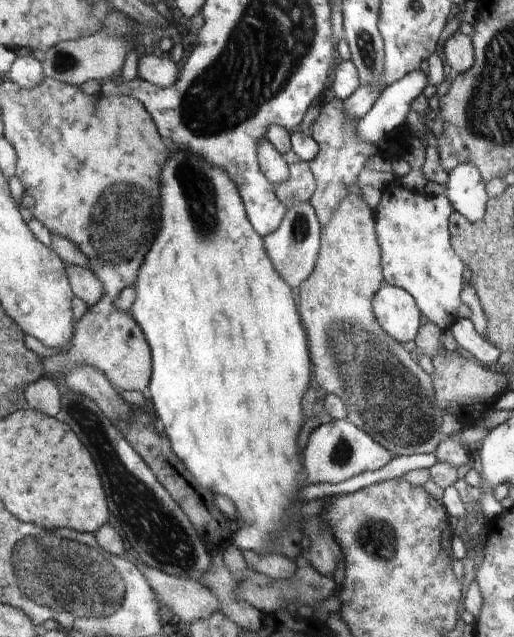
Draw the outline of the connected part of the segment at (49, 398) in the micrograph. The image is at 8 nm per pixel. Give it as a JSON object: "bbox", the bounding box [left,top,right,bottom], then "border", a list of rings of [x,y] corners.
{"bbox":[24,374,61,417],"border":[[[44,374],[39,380],[28,384],[24,390],[28,406],[55,417],[61,408],[61,394],[51,376]]]}

